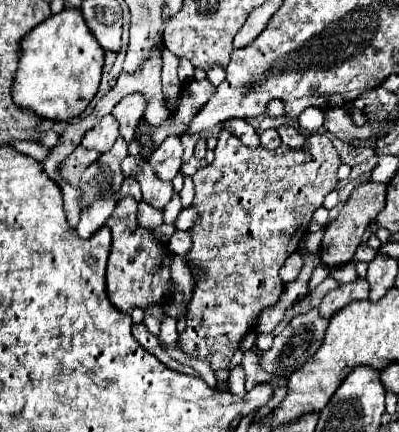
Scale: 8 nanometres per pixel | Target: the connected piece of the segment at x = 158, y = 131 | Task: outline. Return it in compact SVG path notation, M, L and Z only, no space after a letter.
M192 80L190 84L184 84L182 96L178 100L178 108L172 114L172 120L162 124L162 126L158 126L158 128L154 128L154 134L152 134L154 148L158 148L164 142L164 138L168 138L170 134L174 134L174 136L186 134L186 128L190 126L192 118L210 100L210 96L214 92L216 92L216 88L208 80L204 80L204 82Z

